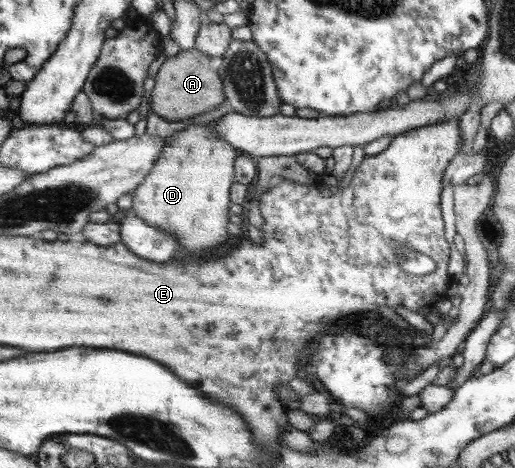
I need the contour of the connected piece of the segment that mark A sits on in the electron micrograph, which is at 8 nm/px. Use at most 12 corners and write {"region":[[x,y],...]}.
{"region":[[194,48],[166,58],[152,110],[170,122],[226,103],[221,75]]}

